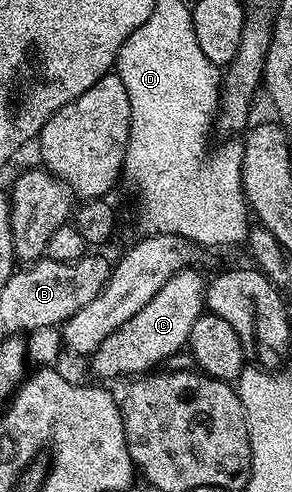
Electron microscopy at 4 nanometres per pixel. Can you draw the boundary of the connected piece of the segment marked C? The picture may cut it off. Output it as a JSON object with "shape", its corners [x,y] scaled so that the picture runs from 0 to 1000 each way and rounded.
{"shape":[[[651,543],[610,551],[572,575],[558,575],[558,583],[545,583],[545,591],[524,602],[517,616],[503,616],[503,624],[490,624],[490,632],[476,632],[476,640],[449,640],[449,648],[435,648],[435,657],[421,657],[421,665],[408,665],[390,677],[366,681],[366,689],[353,689],[353,697],[339,697],[339,705],[312,722],[318,766],[322,762],[332,766],[442,766],[452,758],[497,762],[534,752],[538,740],[565,738],[579,726],[644,703],[654,665],[668,665],[668,657],[688,646],[692,636],[705,634],[709,563],[705,557],[671,555],[668,549],[671,545]]]}

